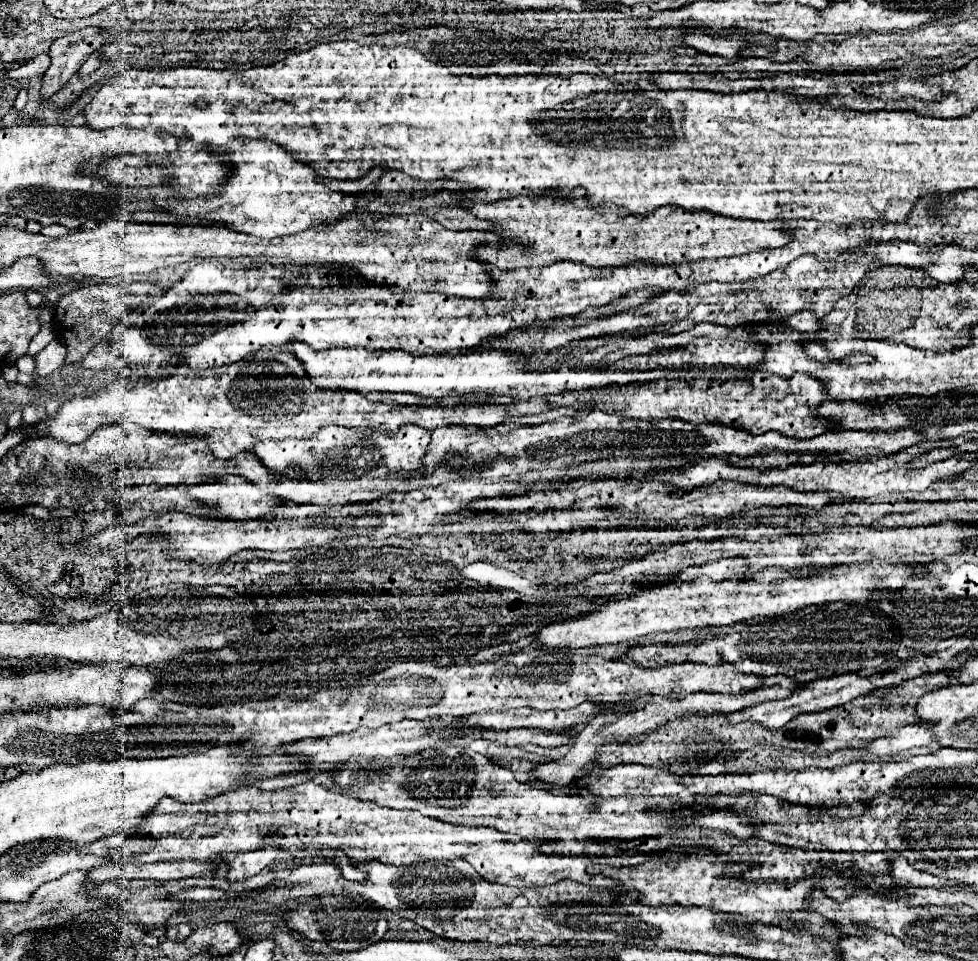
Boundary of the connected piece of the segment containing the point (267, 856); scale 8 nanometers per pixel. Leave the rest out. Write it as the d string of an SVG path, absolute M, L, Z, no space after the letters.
M274 835L266 837L266 843L268 843L266 849L238 853L236 859L230 863L228 873L224 875L224 879L228 879L228 881L244 881L244 879L248 879L252 875L258 875L262 869L272 865L276 859L282 859L282 853L276 847L272 847L272 839L274 839Z

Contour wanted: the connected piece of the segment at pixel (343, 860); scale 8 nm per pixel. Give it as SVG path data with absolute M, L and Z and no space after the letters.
M336 857L336 861L332 861L336 867L342 869L342 875L346 879L352 879L352 881L364 881L364 873L360 871L360 865L354 865L348 861L348 857Z

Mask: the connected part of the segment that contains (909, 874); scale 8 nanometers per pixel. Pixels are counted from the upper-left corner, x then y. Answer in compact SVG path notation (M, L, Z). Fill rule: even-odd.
M896 857L890 861L890 873L896 879L896 885L900 889L902 887L936 887L938 889L946 885L944 879L938 879L928 873L920 873L914 867L910 867L904 857Z

